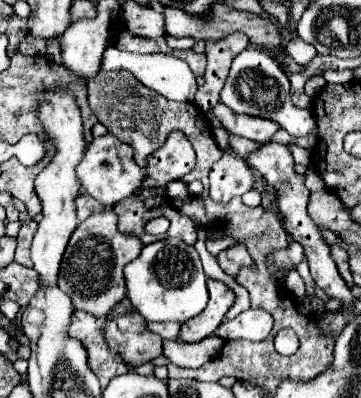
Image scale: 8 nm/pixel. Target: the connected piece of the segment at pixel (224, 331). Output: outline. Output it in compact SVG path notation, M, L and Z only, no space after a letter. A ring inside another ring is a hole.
M248 309L232 320L225 320L213 332L213 336L219 336L223 340L233 340L233 338L265 340L265 336L269 336L271 328L273 328L273 318L270 313Z

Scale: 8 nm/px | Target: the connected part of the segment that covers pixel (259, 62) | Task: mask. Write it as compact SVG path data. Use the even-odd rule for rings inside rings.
M247 48L233 60L231 72L227 76L227 82L221 90L221 94L219 94L219 100L227 108L231 108L235 114L261 116L261 118L277 122L291 136L307 136L315 128L315 118L309 110L297 108L291 102L289 88L291 86L289 86L287 74L279 68L279 64L265 50Z

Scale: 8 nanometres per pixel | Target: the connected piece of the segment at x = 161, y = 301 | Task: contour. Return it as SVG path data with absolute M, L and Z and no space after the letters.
M165 238L143 246L137 260L125 266L127 298L147 322L187 322L207 306L207 278L193 246L177 238Z

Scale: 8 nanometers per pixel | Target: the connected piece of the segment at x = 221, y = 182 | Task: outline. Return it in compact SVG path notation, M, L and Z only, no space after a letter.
M223 154L211 166L209 180L209 196L217 202L229 202L233 196L243 196L253 188L253 172L237 154Z

